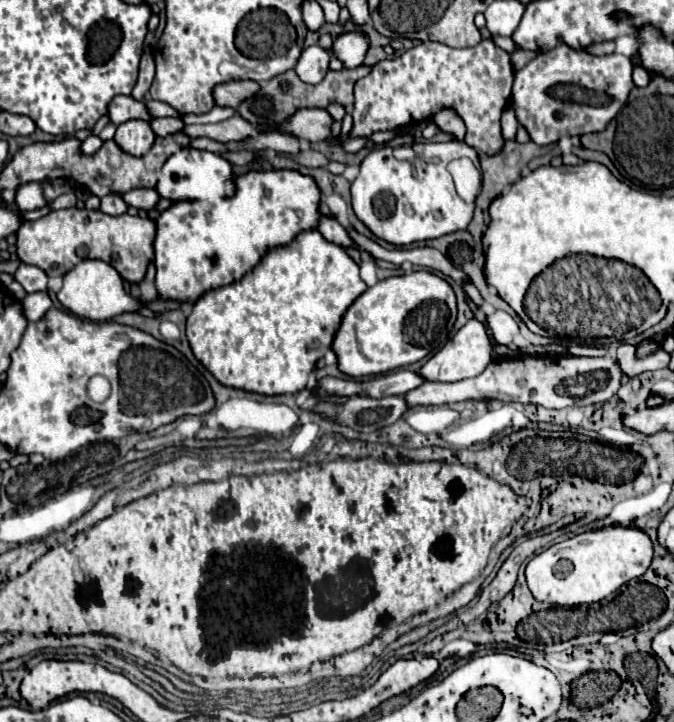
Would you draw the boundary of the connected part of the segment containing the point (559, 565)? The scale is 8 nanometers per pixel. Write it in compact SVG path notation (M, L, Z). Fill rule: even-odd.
M604 527L588 531L552 545L526 565L528 587L536 601L572 607L582 603L596 603L614 593L630 579L642 577L652 561L650 537L634 527Z

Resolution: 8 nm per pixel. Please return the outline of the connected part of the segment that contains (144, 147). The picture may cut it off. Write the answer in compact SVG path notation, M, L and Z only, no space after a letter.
M126 121L118 125L114 135L116 145L134 157L142 157L144 153L148 153L148 149L152 149L154 145L154 139L156 135L146 121Z

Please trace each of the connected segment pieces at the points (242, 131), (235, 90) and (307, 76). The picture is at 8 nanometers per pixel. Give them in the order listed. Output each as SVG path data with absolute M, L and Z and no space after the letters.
M236 115L236 117L230 117L230 119L214 123L214 125L186 125L184 133L190 135L192 139L210 137L214 141L228 143L228 141L246 139L248 135L254 133L254 127L248 121L244 121L240 115Z
M228 81L214 87L214 101L222 107L238 107L240 101L256 95L258 89L256 81Z
M314 45L304 49L304 53L300 55L296 73L304 83L320 83L328 71L328 63L330 63L328 51Z

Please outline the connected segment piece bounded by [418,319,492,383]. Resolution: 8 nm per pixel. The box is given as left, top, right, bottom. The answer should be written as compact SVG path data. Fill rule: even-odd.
M470 319L434 357L430 357L418 371L420 377L426 381L440 381L440 383L454 383L468 377L480 375L486 365L492 361L492 343L488 339L486 327L478 319Z

